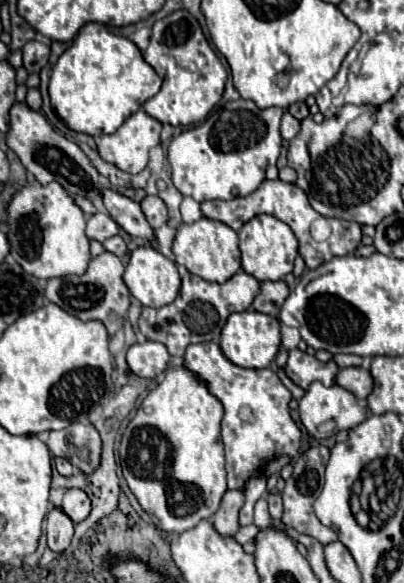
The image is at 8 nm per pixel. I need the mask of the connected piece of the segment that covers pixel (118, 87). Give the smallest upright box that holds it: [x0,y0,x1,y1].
[49,23,161,135]

